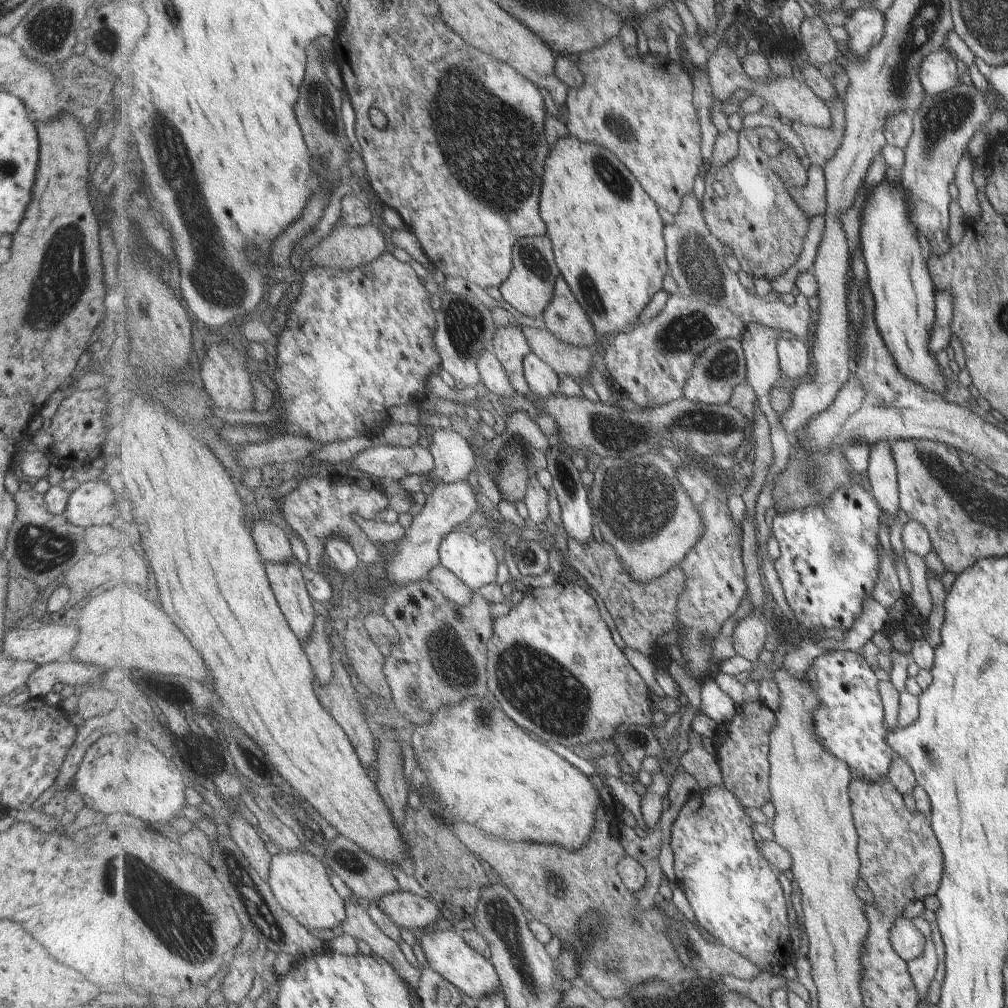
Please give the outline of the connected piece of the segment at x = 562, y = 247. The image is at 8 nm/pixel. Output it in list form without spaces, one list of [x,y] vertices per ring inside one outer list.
[[[573,134],[558,140],[545,166],[541,216],[549,226],[549,234],[553,234],[556,263],[569,286],[577,290],[574,293],[590,314],[601,344],[605,337],[635,326],[651,298],[661,292],[669,271],[664,237],[666,224],[653,197],[613,151],[597,143],[582,141]]]

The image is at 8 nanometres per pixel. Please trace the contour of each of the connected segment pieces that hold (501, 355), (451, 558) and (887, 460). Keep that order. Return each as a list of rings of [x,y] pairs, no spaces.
[[[519,326],[498,328],[492,347],[492,351],[505,366],[513,388],[517,388],[518,395],[523,396],[531,391],[524,376],[524,359],[531,352],[531,347],[523,330]]]
[[[456,528],[445,536],[440,547],[440,560],[446,568],[477,591],[483,585],[496,582],[497,565],[501,562],[501,557],[488,541],[479,541],[469,530],[465,532]]]
[[[880,440],[872,444],[866,474],[868,486],[877,502],[880,503],[881,512],[887,514],[889,525],[899,508],[896,466],[890,451],[890,444],[888,440]]]

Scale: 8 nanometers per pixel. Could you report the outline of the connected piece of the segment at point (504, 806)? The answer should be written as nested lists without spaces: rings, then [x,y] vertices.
[[[473,696],[455,706],[443,706],[429,724],[416,726],[409,734],[418,765],[427,772],[426,783],[456,820],[471,822],[486,833],[513,842],[557,843],[579,850],[590,839],[600,806],[599,790],[591,777],[531,738],[489,698]]]

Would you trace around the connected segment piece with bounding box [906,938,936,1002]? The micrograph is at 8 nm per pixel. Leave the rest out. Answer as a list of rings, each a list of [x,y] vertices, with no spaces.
[[[924,938],[922,954],[908,961],[906,965],[908,966],[910,977],[918,994],[917,1002],[925,1002],[927,987],[933,976],[935,976],[936,956],[933,943]]]

